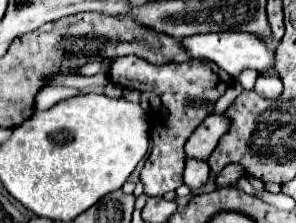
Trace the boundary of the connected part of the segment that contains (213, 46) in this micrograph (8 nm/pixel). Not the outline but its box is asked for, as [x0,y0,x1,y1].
[181,31,275,79]

